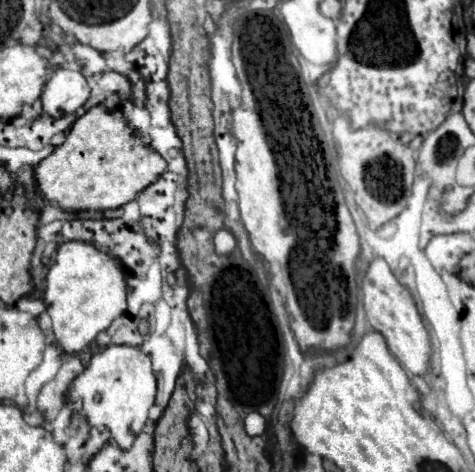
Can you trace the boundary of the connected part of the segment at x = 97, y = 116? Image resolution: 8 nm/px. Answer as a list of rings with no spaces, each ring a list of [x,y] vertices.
[[[98,104],[80,116],[66,142],[36,166],[36,182],[44,198],[56,200],[64,210],[104,210],[134,200],[164,174],[166,166],[168,162],[130,130],[126,116],[118,108],[106,110]]]

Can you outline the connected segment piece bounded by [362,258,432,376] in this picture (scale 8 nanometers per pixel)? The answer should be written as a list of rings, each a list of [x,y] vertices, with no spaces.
[[[374,258],[368,266],[368,272],[364,276],[362,284],[364,294],[364,310],[366,318],[372,326],[372,330],[380,332],[388,344],[388,350],[394,354],[394,358],[400,362],[400,366],[410,376],[426,376],[430,372],[430,336],[422,322],[422,316],[418,314],[416,302],[410,296],[410,292],[396,280],[390,266],[382,258]]]

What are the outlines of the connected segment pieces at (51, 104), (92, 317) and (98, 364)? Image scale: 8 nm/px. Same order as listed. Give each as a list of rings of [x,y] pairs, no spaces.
[[[58,68],[48,78],[42,92],[42,108],[48,116],[66,116],[76,112],[90,98],[90,86],[82,72]]]
[[[80,240],[58,246],[56,264],[46,276],[44,302],[52,318],[56,340],[66,354],[80,352],[94,342],[94,338],[106,330],[116,316],[126,314],[126,296],[126,272],[114,256]]]
[[[112,344],[102,352],[94,354],[88,368],[72,382],[68,392],[70,400],[82,400],[82,414],[90,426],[98,430],[110,428],[114,442],[128,450],[136,438],[134,432],[142,432],[148,410],[156,398],[156,376],[152,372],[150,356],[140,352],[136,346]]]

